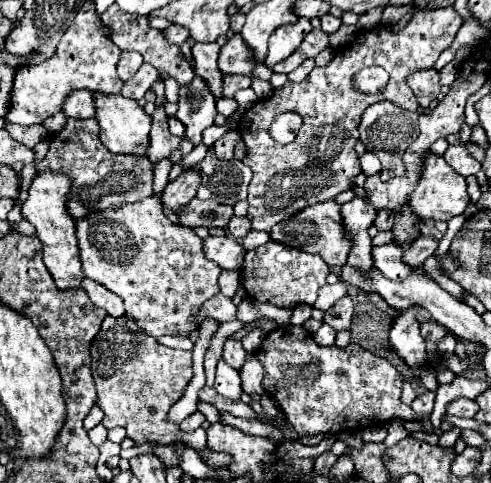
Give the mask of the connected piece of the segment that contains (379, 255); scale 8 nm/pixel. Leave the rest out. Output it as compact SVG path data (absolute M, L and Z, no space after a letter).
M378 245L372 249L372 261L374 267L380 269L388 279L400 281L402 277L408 277L412 269L402 263L402 247L400 245Z

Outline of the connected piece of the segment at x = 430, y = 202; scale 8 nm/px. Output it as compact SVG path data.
M426 151L424 165L420 169L420 181L418 187L412 191L408 207L412 213L420 219L434 219L434 221L450 221L454 215L464 213L468 207L468 193L466 193L466 179L456 175L454 169L444 161L442 155L434 155L432 151Z

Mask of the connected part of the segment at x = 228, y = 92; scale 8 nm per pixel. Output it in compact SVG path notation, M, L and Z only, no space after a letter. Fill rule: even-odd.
M224 75L224 97L234 97L238 89L250 87L250 77L246 75Z

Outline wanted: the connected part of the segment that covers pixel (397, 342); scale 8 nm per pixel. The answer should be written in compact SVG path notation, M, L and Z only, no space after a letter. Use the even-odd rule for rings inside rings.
M412 307L394 321L390 329L390 343L394 345L400 359L404 359L410 367L422 367L426 363L426 343L420 331L414 331L418 325L420 307Z

